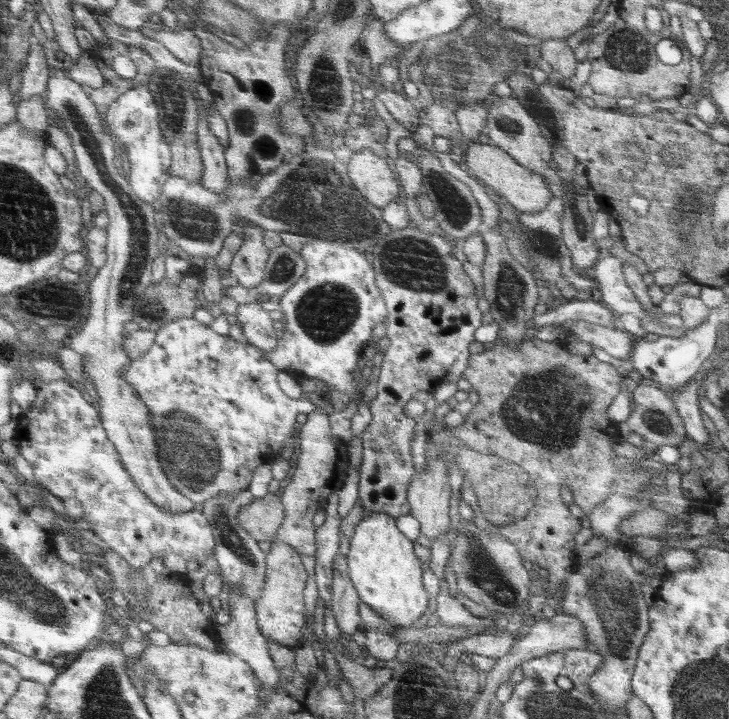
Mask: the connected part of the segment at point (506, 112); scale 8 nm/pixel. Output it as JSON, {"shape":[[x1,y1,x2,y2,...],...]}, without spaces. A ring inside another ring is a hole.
{"shape":[[496,96,495,101,489,105,487,113,488,138,493,144,509,155,517,159,518,163,530,171,537,172,548,181,552,193,560,197,565,193,567,184,561,182,561,178,548,168,550,154,553,154,552,145,539,129,539,123,531,115,518,98]]}

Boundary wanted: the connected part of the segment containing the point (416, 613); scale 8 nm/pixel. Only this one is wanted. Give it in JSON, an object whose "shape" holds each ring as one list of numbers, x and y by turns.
{"shape":[[386,514,363,517,349,542,349,553,350,574,354,574,353,585,358,586,362,602,388,622,400,627,414,626,428,606,428,594,420,580,422,568,412,550,412,540,396,528,394,517]]}

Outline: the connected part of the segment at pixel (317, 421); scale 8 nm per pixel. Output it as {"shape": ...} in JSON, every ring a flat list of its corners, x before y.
{"shape":[[310,413,306,423,300,428,297,436,300,452,297,457,297,468,290,483,282,485,282,498,287,516,284,524,277,530,276,538,280,542,289,544,300,554,314,555,317,551,315,541,316,526,313,524,317,510,325,508,331,494,338,494,342,490,343,480,348,476,347,443,331,432,329,415]]}

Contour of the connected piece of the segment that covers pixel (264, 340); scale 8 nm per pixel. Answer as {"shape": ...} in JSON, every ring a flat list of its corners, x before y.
{"shape":[[259,303,242,304,232,324,236,332,242,332,249,344,262,347,270,352,279,339,279,332,274,329,274,320]]}

